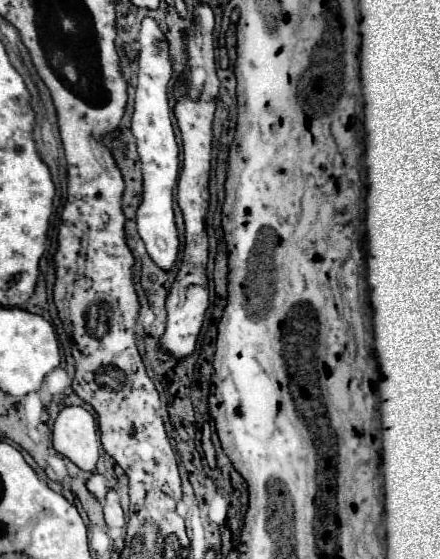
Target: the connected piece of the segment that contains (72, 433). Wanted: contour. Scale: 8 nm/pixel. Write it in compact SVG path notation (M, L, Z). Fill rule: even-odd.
M72 406L64 408L54 422L54 448L76 462L80 469L96 473L100 438L90 412Z

